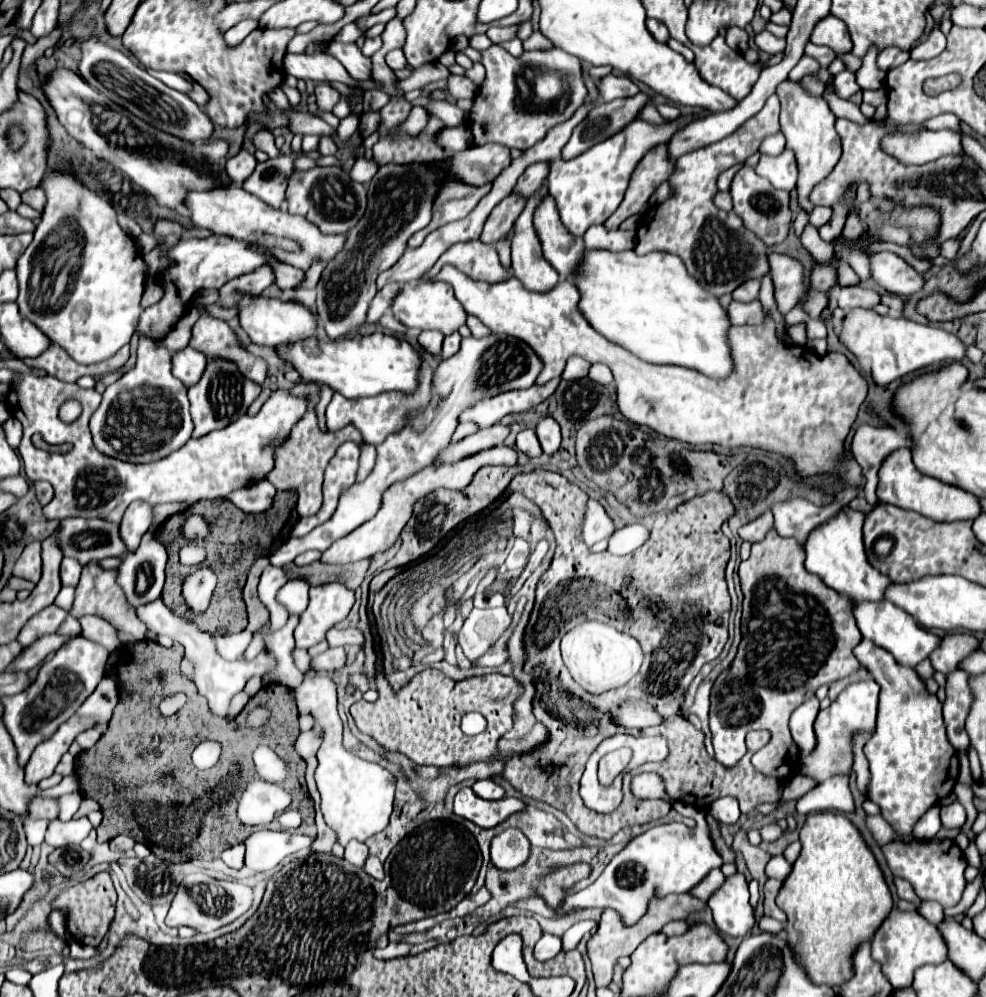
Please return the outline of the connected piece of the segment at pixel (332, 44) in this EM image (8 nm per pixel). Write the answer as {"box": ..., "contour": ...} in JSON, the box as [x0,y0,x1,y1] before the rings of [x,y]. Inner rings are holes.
{"box":[325,38,371,80],"contour":[[[333,38],[333,40],[329,40],[329,46],[325,52],[329,56],[337,58],[353,78],[357,78],[357,80],[371,78],[371,60],[361,54],[357,44],[343,44]]]}

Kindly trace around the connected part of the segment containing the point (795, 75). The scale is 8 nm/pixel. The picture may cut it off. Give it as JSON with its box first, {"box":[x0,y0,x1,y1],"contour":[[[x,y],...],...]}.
{"box":[788,55,820,81],"contour":[[[803,55],[798,64],[791,70],[788,75],[790,81],[799,81],[806,75],[812,75],[820,69],[819,63],[807,56]]]}

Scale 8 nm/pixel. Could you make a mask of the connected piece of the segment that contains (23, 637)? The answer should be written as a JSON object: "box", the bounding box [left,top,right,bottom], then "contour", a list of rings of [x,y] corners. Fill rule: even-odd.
{"box":[17,604,69,646],"contour":[[[51,604],[51,606],[47,606],[45,610],[41,610],[39,614],[35,614],[35,618],[31,618],[31,620],[23,626],[23,630],[21,630],[21,634],[19,634],[17,640],[21,642],[21,646],[29,646],[29,644],[35,642],[41,634],[55,632],[55,630],[63,624],[63,620],[65,620],[67,616],[69,616],[67,610]]]}

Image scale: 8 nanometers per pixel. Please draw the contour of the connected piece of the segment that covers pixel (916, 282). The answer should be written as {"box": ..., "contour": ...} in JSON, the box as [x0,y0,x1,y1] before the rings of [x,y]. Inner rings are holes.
{"box":[869,252,921,296],"contour":[[[879,252],[869,258],[871,280],[891,294],[909,296],[921,290],[921,274],[893,252]]]}

